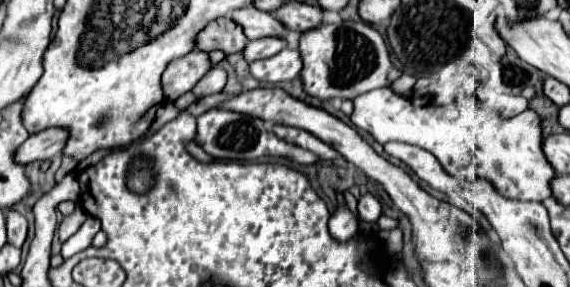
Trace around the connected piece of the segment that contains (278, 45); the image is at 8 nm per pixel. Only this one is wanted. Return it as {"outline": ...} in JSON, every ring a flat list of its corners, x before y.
{"outline":[[266,37,266,39,256,39,256,41,250,41,244,49,244,59,248,63,256,61,256,59,266,59,266,57,272,57,274,53,282,51,284,47,288,45,286,39,274,39,274,37]]}

